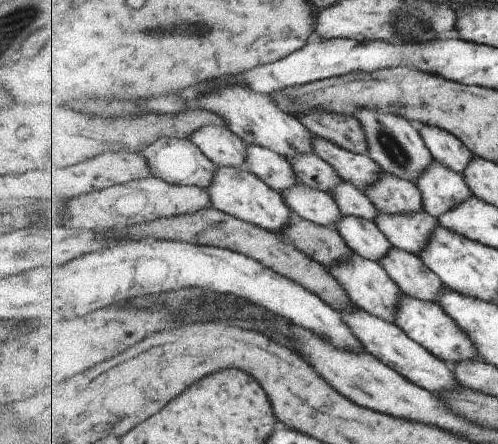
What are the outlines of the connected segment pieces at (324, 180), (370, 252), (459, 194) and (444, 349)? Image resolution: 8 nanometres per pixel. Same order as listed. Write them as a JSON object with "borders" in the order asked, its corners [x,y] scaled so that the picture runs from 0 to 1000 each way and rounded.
{"borders":[[[[635,347],[588,351],[582,369],[588,374],[588,383],[592,383],[592,392],[596,392],[596,401],[604,405],[604,412],[657,432],[663,439],[691,408],[661,365]]],[[[689,484],[689,491],[673,505],[673,516],[721,577],[759,592],[773,586],[773,577],[781,577],[781,568],[789,568],[793,559],[755,500]]],[[[871,360],[861,387],[831,410],[849,441],[849,473],[882,491],[918,468],[918,459],[952,444],[932,394],[910,387],[902,374]]],[[[809,660],[805,685],[797,689],[797,732],[801,732],[829,766],[835,766],[849,784],[861,786],[873,802],[900,820],[934,815],[934,811],[968,811],[966,793],[942,761],[942,748],[910,721],[880,682],[843,678],[835,669]]]]}

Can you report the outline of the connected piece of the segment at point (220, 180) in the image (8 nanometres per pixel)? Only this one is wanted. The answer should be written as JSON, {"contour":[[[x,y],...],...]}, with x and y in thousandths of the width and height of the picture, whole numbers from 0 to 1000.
{"contour":[[[438,374],[436,392],[428,396],[428,414],[414,426],[418,441],[424,441],[428,466],[500,505],[556,527],[572,523],[572,514],[588,505],[588,473],[580,468],[570,441],[492,376]]]}

